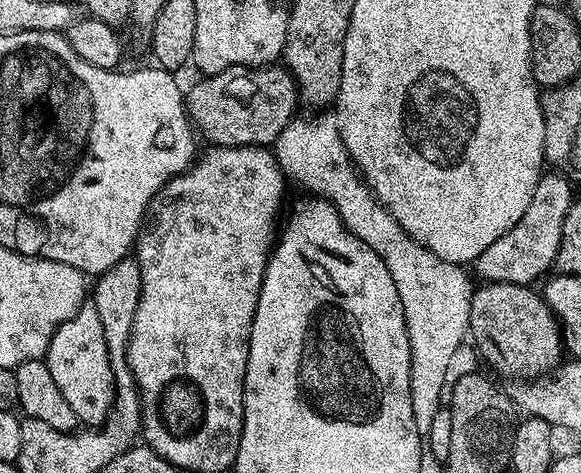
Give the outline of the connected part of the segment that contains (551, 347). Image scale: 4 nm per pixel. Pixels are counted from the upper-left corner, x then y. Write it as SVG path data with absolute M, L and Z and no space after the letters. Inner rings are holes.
M483 283L471 294L471 328L473 344L482 360L487 361L507 379L530 379L550 374L560 364L559 352L565 346L561 336L561 326L546 301L531 285L513 283Z

